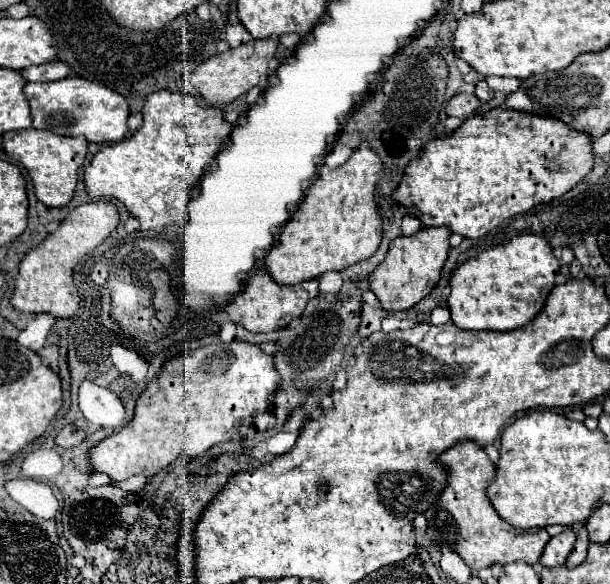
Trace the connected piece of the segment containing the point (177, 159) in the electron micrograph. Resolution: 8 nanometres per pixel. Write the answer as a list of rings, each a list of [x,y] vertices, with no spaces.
[[[156,91],[144,99],[142,107],[142,127],[130,137],[116,145],[104,147],[94,155],[90,165],[84,169],[84,185],[90,197],[114,197],[124,203],[130,215],[140,221],[142,231],[162,233],[166,227],[180,223],[186,225],[186,203],[188,189],[194,181],[198,181],[204,173],[204,167],[212,163],[212,159],[220,153],[224,143],[230,137],[232,125],[224,121],[222,111],[216,107],[198,107],[194,97],[170,91]]]

